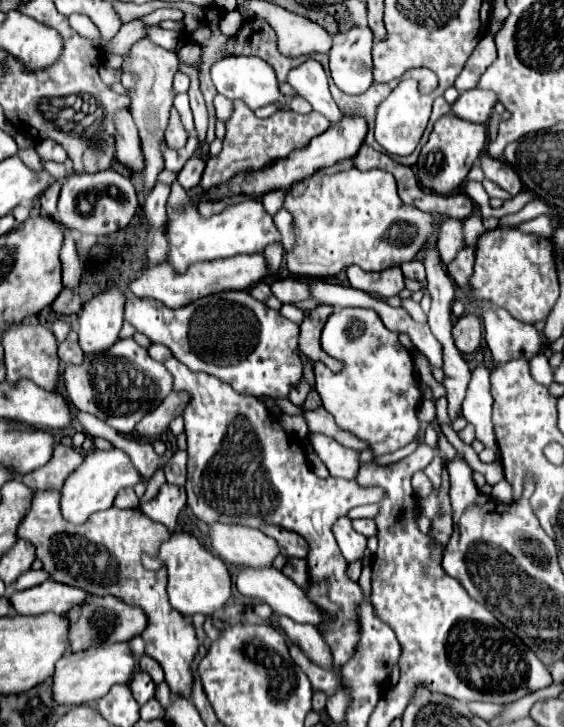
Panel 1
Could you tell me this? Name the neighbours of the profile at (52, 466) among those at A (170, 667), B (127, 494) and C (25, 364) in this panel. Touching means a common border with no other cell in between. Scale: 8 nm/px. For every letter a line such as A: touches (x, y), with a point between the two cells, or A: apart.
A: touches (46, 490)
B: apart
C: apart

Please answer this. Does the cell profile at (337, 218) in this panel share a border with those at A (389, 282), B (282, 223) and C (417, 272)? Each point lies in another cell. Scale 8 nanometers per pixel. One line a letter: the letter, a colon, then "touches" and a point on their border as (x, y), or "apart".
A: touches (371, 271)
B: touches (291, 228)
C: touches (409, 259)

